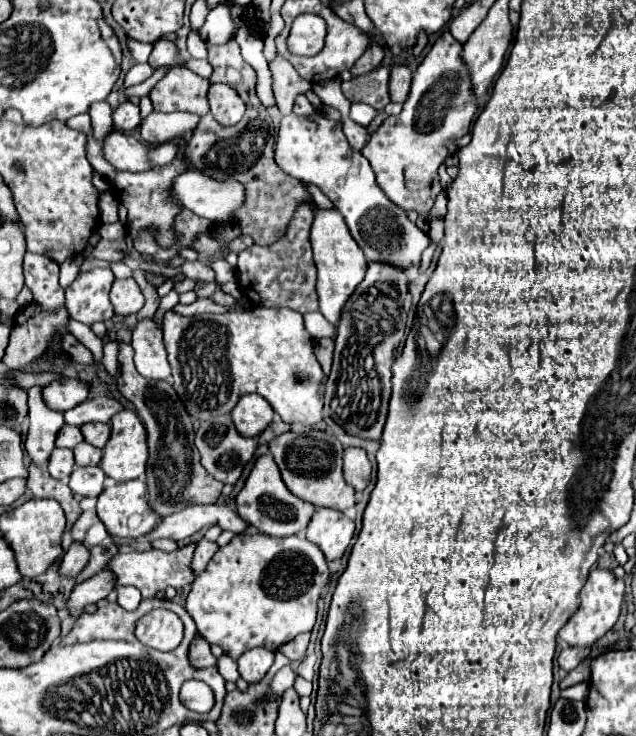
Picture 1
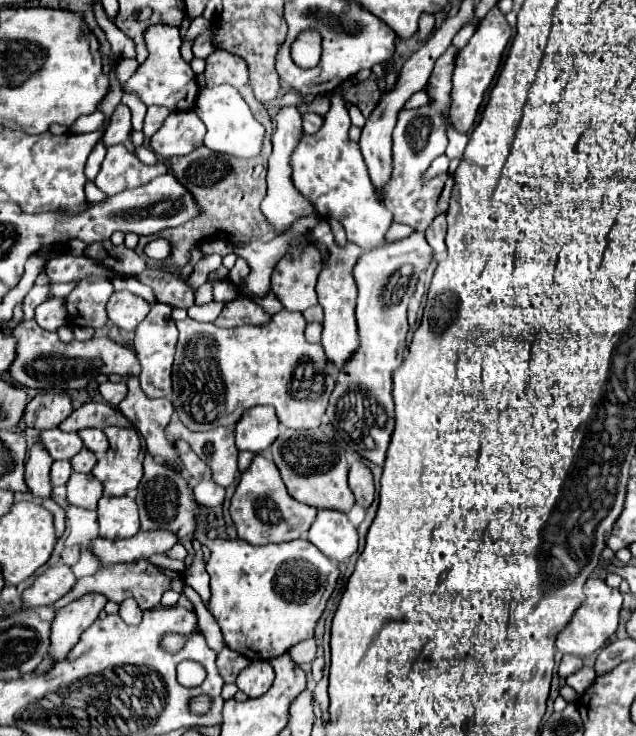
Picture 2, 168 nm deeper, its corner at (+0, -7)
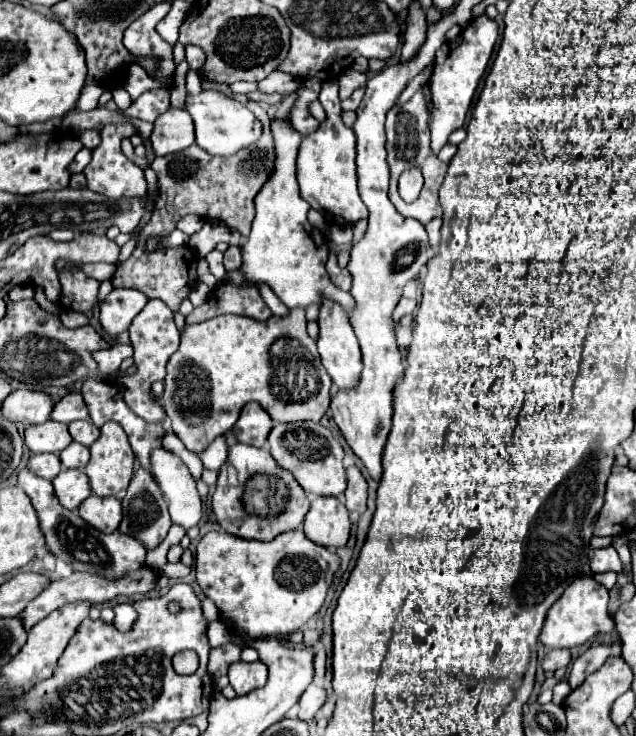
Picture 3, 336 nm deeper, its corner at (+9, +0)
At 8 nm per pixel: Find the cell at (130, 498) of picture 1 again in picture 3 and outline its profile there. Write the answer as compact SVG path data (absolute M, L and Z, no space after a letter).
M90 496L78 506L78 514L94 528L110 534L118 530L118 524L122 520L122 506L116 498Z

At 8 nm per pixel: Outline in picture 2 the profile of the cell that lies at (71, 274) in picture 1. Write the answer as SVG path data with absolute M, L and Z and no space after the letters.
M50 284L47 285L34 285L31 291L26 295L23 300L23 319L30 320L35 317L35 309L38 305L49 299Z

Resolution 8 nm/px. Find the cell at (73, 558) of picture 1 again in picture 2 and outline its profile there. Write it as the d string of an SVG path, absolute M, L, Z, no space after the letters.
M55 565L49 567L45 573L41 573L35 583L23 593L25 607L41 607L41 605L53 605L57 599L61 599L71 587L77 583L73 571L69 565Z

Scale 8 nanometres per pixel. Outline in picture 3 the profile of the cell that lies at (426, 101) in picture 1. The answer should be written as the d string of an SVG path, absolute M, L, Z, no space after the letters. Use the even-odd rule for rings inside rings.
M422 90L418 91L410 101L403 104L396 104L392 110L388 112L386 118L386 150L388 150L388 166L390 166L390 202L398 208L400 214L416 218L420 222L430 222L432 218L440 218L442 216L442 208L438 202L438 188L444 180L444 174L448 170L448 164L440 162L436 158L436 154L430 150L430 130L429 111ZM408 168L420 168L420 172L424 174L424 188L420 192L420 198L412 204L406 204L400 196L398 196L398 178L404 170Z

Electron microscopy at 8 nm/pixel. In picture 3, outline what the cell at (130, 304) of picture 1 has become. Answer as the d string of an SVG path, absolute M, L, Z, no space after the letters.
M132 288L112 290L100 306L100 324L106 334L118 336L128 330L138 312L146 306L148 298Z

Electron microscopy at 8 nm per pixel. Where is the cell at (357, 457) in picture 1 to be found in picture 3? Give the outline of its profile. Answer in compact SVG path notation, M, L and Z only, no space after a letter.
M348 466L348 488L344 492L346 508L352 514L364 514L366 512L366 480L362 472L356 466Z

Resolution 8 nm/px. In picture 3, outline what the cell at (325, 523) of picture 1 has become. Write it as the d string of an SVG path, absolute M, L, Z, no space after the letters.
M316 498L304 520L306 536L326 548L340 548L348 542L350 520L346 506L334 498Z

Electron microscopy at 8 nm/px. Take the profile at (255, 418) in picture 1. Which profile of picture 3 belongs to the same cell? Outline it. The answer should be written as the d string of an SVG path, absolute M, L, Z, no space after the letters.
M250 402L242 408L240 418L234 424L234 434L236 434L238 442L250 444L256 448L262 448L266 444L270 430L272 430L270 416L264 412L264 408L260 404L254 404L254 402Z

